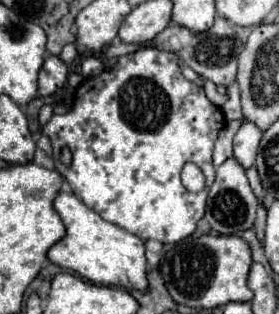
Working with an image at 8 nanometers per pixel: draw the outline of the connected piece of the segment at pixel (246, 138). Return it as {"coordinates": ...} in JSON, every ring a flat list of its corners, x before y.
{"coordinates":[[243,121,243,125,239,127,239,131,233,139,233,155,245,169,255,163,255,155,259,149,261,135,263,133,259,131,259,127,255,127,255,123]]}

